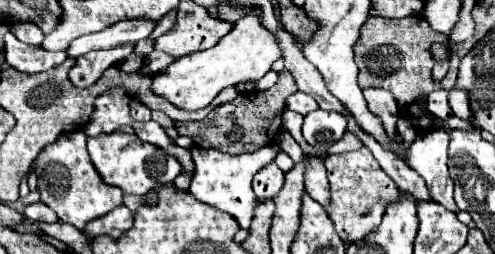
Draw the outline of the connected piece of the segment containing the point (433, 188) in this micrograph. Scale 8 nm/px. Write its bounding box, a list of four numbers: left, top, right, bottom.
[407,130,457,212]

